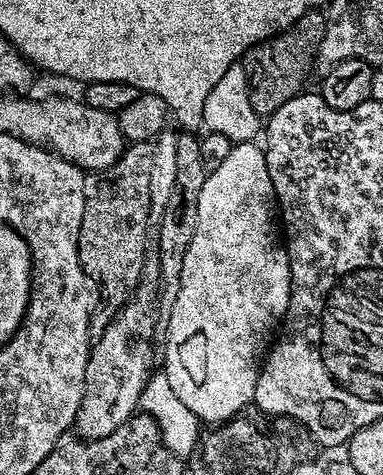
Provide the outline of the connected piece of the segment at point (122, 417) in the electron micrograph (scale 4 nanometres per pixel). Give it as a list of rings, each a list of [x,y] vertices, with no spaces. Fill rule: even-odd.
[[[145,256],[144,276],[135,294],[104,332],[95,338],[88,354],[86,383],[74,426],[75,432],[83,440],[93,441],[110,435],[110,431],[126,423],[137,412],[144,384],[150,376],[148,349],[140,342],[140,337],[146,336],[156,321],[156,305],[152,300],[160,292],[160,262],[155,256]]]

